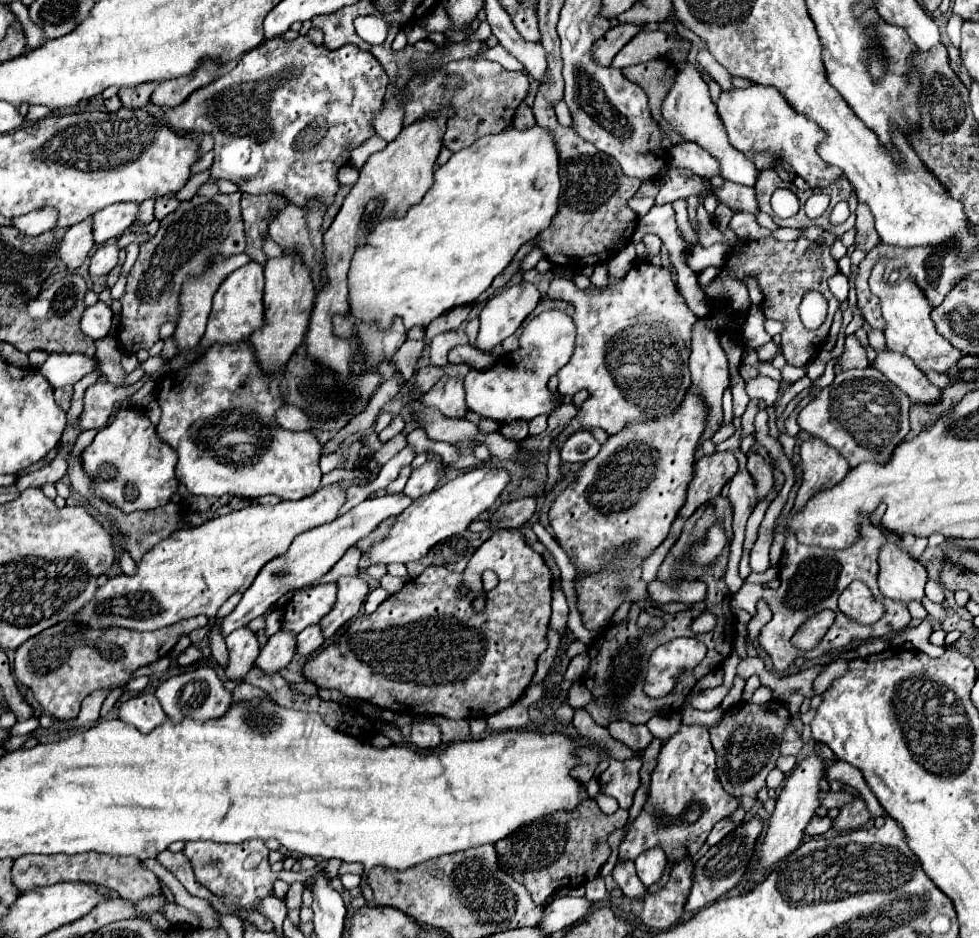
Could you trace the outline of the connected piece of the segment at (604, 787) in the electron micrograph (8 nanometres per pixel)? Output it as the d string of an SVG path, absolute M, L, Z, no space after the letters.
M633 757L627 761L611 759L611 765L599 775L601 791L615 797L621 809L629 809L633 795L639 789L639 769L641 759Z

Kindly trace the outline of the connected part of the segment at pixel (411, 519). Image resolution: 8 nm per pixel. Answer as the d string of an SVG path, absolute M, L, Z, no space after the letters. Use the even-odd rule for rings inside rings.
M477 467L467 473L461 473L453 481L435 489L433 493L415 499L401 515L397 515L397 521L391 525L387 537L373 543L363 555L371 563L383 563L383 565L409 563L425 557L433 545L465 531L467 525L475 517L479 517L479 513L489 509L499 497L499 493L505 489L509 479L511 477L507 471L493 467Z

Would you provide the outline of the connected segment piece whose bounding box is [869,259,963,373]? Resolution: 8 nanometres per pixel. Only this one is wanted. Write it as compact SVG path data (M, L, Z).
M885 259L877 261L877 265L873 267L873 273L869 277L869 287L871 287L871 293L881 299L881 311L887 321L887 329L885 329L887 347L891 351L899 351L899 353L907 355L909 359L913 359L913 363L923 373L925 371L947 373L951 367L955 367L955 361L959 361L963 355L959 349L951 347L951 343L935 331L935 325L929 317L929 313L931 313L929 299L915 285L915 281L905 279L899 285L887 285L883 281L883 273L885 273Z

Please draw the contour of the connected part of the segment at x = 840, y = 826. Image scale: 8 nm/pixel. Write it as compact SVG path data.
M855 797L847 807L839 809L839 817L833 819L833 829L837 831L851 831L863 827L871 819L871 813L861 797Z

